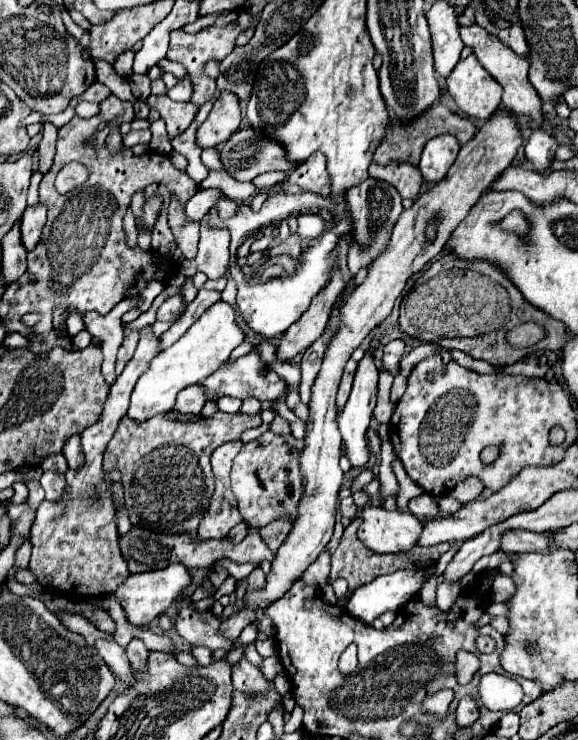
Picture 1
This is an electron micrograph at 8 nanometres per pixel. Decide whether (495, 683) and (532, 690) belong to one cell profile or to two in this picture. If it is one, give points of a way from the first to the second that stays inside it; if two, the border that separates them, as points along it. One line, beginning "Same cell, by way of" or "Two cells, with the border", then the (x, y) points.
Two cells, with the border (515, 677), (516, 682), (518, 682), (518, 684), (520, 684), (520, 686), (523, 688), (524, 697)

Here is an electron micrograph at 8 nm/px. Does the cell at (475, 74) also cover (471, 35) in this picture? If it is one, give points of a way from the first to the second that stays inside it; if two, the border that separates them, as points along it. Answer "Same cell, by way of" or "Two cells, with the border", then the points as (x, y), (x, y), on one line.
Two cells, with the border (474, 53), (478, 62), (502, 86), (503, 96), (501, 105)

